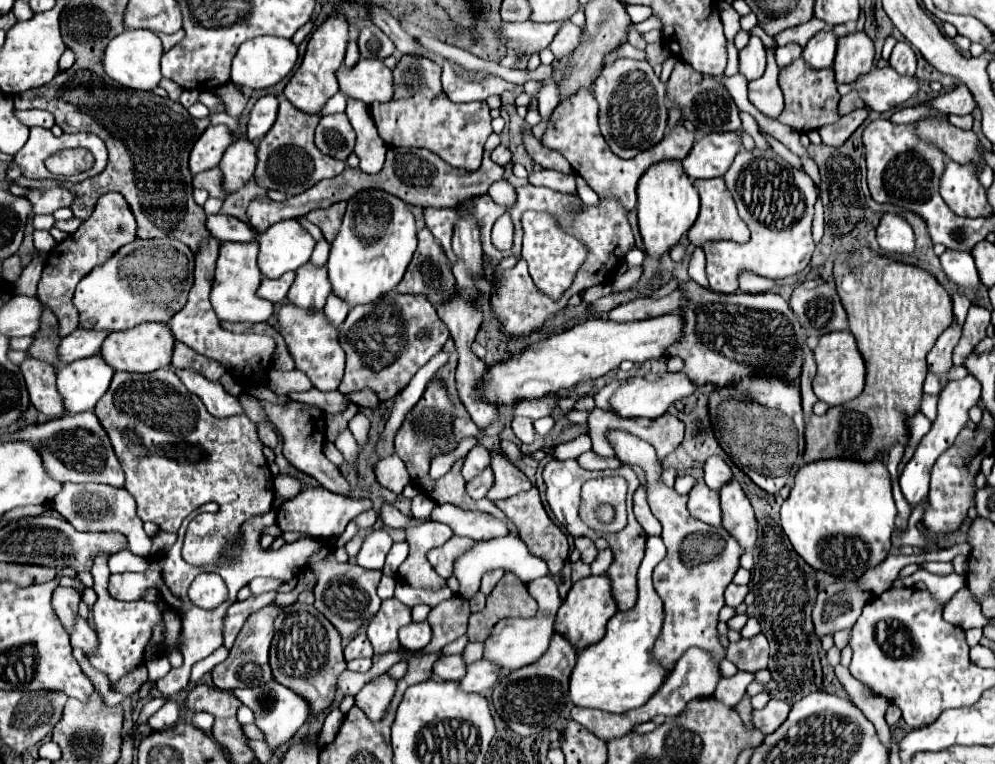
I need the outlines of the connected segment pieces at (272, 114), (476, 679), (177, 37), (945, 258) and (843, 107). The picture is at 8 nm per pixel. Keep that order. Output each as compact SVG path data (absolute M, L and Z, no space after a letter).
M263 95L257 99L257 103L249 113L249 125L247 125L247 137L251 141L257 143L269 131L269 127L277 119L277 107L279 107L277 95Z
M479 659L467 665L467 673L459 681L459 689L465 693L485 693L495 685L497 675L499 675L499 667L495 667L495 663L487 663L485 659Z
M179 29L177 33L173 33L173 35L165 35L165 33L158 34L159 37L161 37L163 50L164 52L169 51L173 45L177 45L183 37L185 37L185 31L183 29Z
M947 249L941 255L941 265L957 289L975 289L979 285L975 261L969 251Z
M853 89L853 91L847 93L845 97L841 97L841 101L839 101L839 115L847 115L847 113L851 113L853 109L861 109L861 107L865 107L865 103L859 99L859 95L857 95L855 89Z

